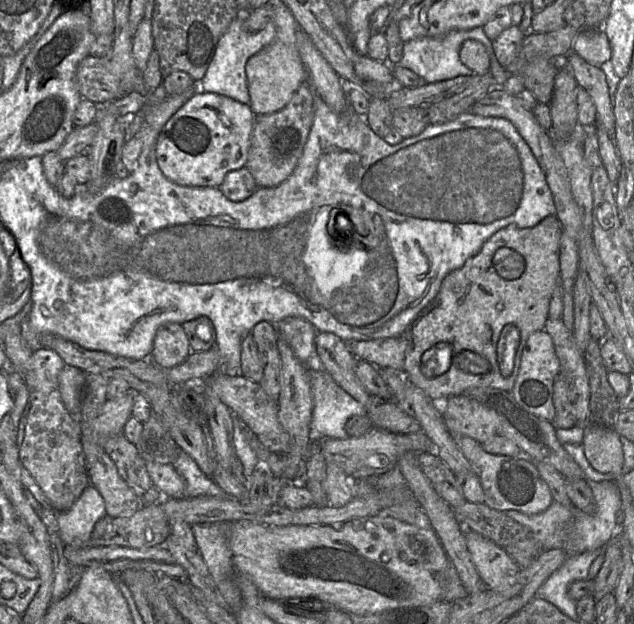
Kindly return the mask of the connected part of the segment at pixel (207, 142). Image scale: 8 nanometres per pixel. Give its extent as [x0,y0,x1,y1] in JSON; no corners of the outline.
[155,91,255,187]

